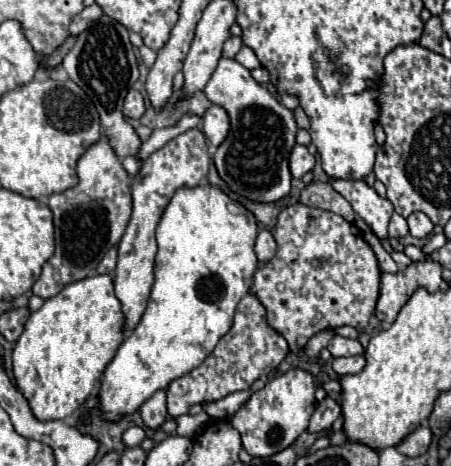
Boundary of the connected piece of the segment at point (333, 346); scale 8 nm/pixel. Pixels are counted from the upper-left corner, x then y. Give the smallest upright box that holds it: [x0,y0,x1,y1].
[327,335,363,357]

